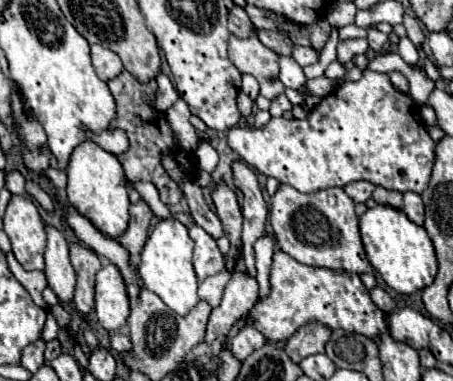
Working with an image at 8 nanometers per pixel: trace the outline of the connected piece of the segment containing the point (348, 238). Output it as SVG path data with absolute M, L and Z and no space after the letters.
M280 185L276 195L272 197L270 223L280 249L284 249L290 257L304 265L328 267L334 271L342 269L358 275L372 271L360 241L354 201L340 187L300 193L290 185Z

